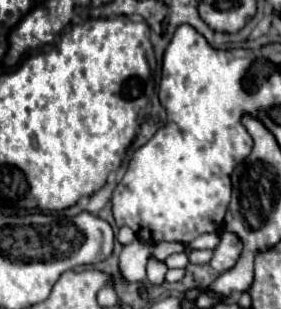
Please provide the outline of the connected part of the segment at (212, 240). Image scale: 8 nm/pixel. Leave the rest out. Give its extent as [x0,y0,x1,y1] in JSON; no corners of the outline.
[190,233,220,249]

